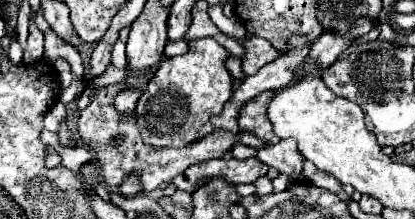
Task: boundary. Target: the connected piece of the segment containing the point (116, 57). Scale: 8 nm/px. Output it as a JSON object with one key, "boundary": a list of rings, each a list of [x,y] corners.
{"boundary":[[[118,40],[114,46],[112,46],[112,60],[110,60],[110,64],[112,66],[116,66],[116,68],[124,68],[126,66],[126,54],[124,54],[124,42],[122,40]]]}

